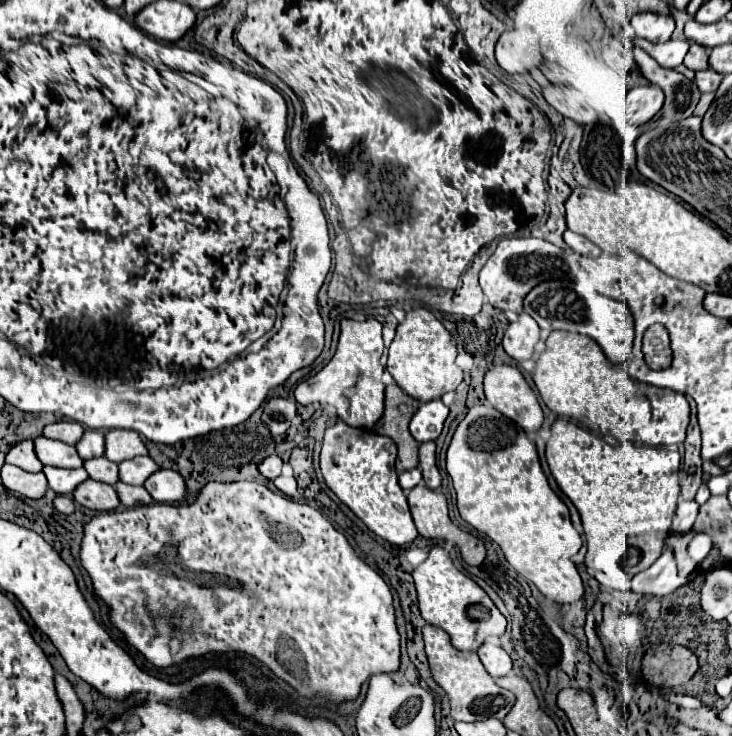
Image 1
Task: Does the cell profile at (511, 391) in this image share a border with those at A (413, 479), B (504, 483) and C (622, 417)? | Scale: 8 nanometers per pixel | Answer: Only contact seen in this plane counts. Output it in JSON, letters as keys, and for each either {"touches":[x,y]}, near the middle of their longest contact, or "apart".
{"A":"apart","B":{"touches":[508,417]},"C":{"touches":[541,403]}}

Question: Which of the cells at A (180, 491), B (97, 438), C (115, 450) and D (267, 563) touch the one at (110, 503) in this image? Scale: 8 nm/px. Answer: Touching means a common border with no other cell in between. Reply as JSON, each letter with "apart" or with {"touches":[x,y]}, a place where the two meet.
{"A":"apart","B":"apart","C":"apart","D":{"touches":[104,511]}}

